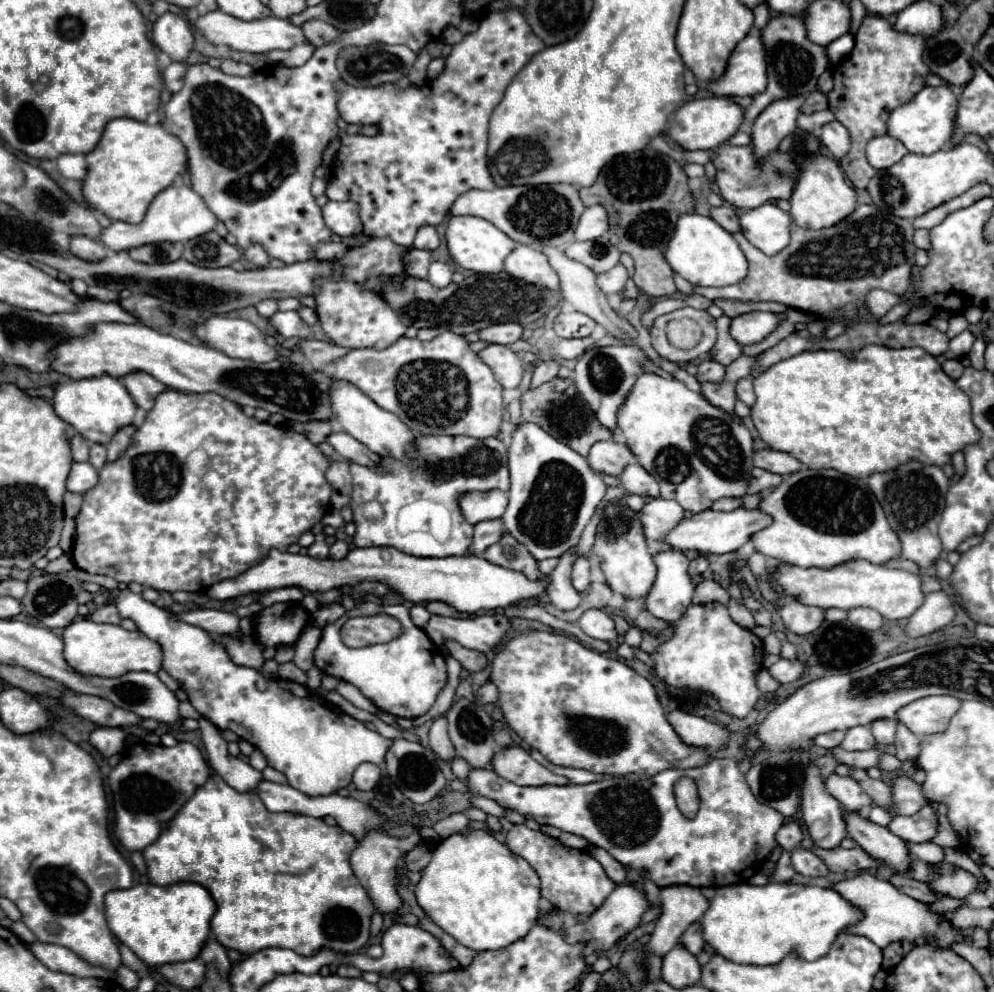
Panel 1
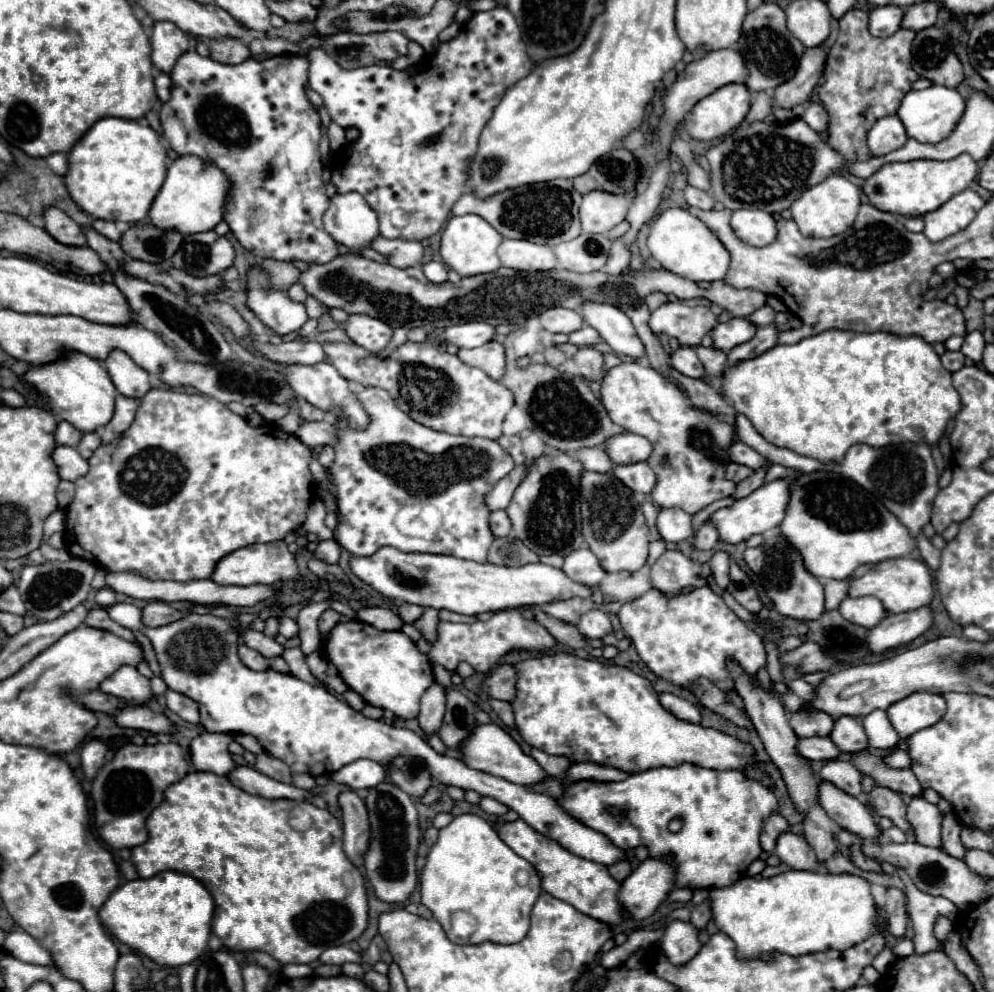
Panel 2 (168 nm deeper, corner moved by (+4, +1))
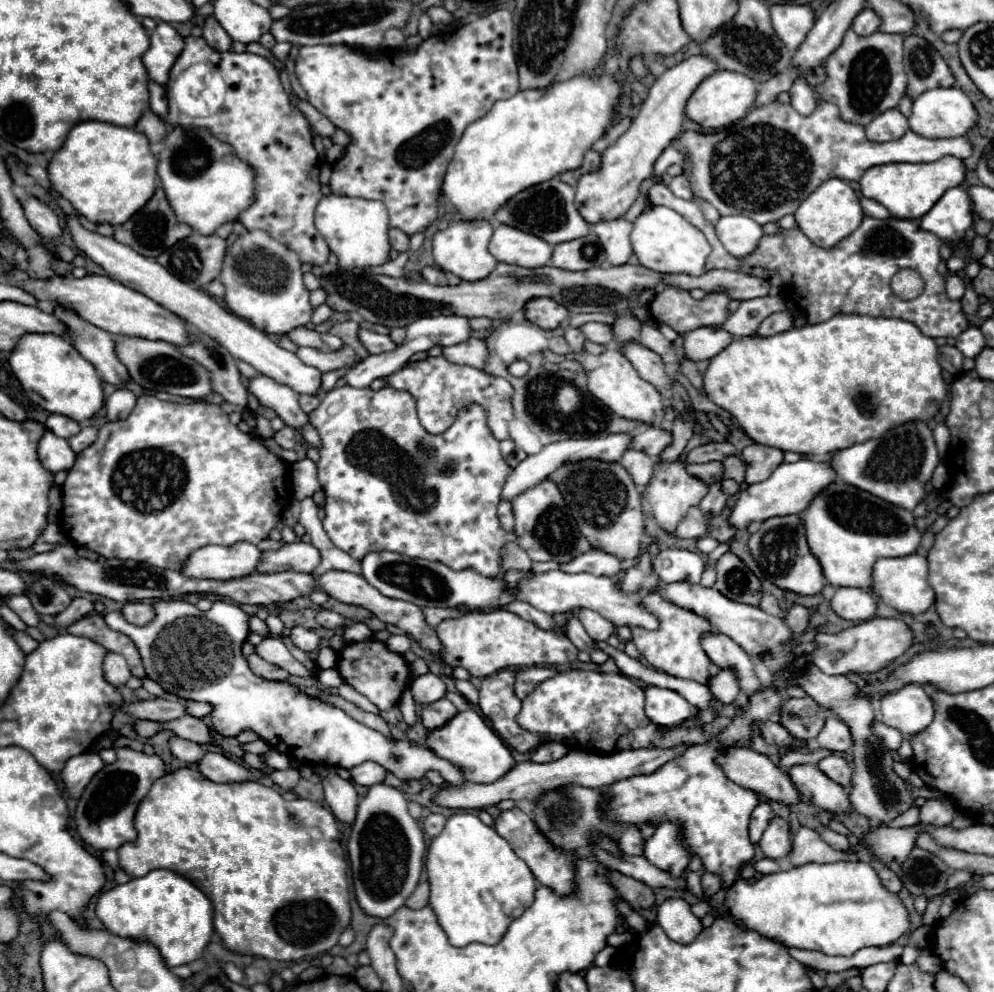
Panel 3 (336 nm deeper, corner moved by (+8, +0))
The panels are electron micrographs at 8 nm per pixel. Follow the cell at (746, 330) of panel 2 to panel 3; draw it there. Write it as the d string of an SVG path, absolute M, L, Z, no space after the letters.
M700 327L684 333L682 353L690 361L706 361L716 357L730 341L732 335L718 327Z

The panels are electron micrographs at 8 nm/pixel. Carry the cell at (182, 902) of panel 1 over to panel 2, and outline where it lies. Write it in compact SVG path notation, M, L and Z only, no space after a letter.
M160 872L148 880L138 878L118 886L110 898L100 908L102 924L126 946L130 946L136 954L154 960L160 966L184 966L196 960L208 944L210 938L210 922L214 914L214 900L208 890L196 878L180 872Z

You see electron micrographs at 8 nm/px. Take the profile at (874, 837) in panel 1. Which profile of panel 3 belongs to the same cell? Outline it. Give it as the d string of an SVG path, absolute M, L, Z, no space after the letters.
M794 765L788 771L792 783L816 807L830 813L850 813L848 791L828 779L816 765Z

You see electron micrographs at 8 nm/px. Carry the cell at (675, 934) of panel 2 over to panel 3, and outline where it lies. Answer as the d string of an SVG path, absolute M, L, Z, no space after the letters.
M666 899L658 907L658 925L672 941L692 943L702 931L700 919L692 913L692 907L684 899Z

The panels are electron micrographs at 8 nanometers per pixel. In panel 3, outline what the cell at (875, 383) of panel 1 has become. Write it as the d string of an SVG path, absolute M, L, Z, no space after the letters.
M840 313L824 323L814 323L814 325L806 323L804 327L794 327L790 331L782 331L772 337L748 335L748 337L732 339L732 343L726 349L722 349L716 357L710 359L710 365L704 373L704 389L706 389L706 395L710 397L710 401L714 401L718 407L726 409L752 441L756 441L760 445L778 447L782 451L796 451L796 453L804 453L804 455L824 457L836 449L846 449L856 443L876 439L900 423L914 421L914 419L928 421L930 417L934 417L936 411L940 409L942 401L946 399L946 383L940 373L942 373L942 369L938 363L938 347L936 347L934 339L926 337L914 323L896 319L896 317L870 317L870 315L856 315L856 313L850 313L850 315Z

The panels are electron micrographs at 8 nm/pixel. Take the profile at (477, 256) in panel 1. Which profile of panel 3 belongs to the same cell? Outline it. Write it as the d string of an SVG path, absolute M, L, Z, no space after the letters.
M452 221L444 231L438 231L434 235L432 255L434 255L436 265L442 271L454 273L454 275L458 275L464 281L480 281L480 279L488 277L494 271L496 263L498 263L488 253L488 241L490 241L492 233L494 233L494 227L488 221L472 221L472 223Z

